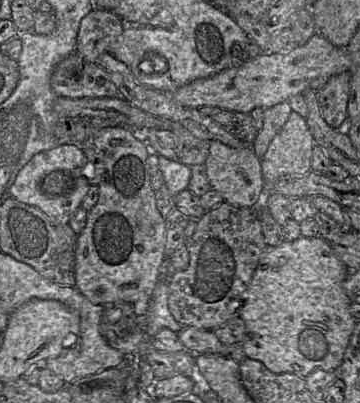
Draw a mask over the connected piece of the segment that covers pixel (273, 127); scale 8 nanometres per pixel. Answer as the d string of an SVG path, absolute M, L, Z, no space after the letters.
M287 101L264 109L263 126L251 144L252 150L259 159L263 157L269 144L286 123L291 112L292 108Z

